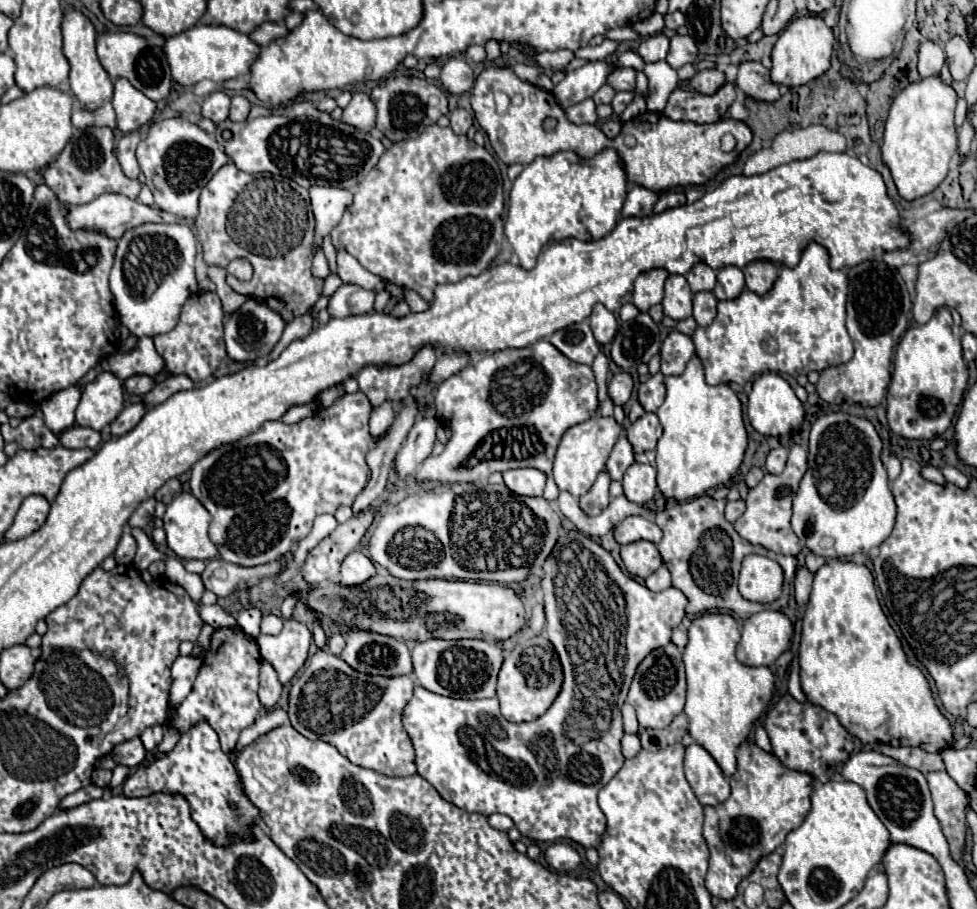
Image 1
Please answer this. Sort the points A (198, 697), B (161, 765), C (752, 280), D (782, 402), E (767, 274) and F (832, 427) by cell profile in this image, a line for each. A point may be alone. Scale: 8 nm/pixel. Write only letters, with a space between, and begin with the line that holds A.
A
B
C E
D
F

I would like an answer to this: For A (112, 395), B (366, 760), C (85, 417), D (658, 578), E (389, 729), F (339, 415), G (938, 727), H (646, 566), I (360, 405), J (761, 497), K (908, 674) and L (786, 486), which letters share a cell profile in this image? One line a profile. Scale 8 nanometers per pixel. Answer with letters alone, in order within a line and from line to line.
A C
B E
D
F I
G K
H
J L

